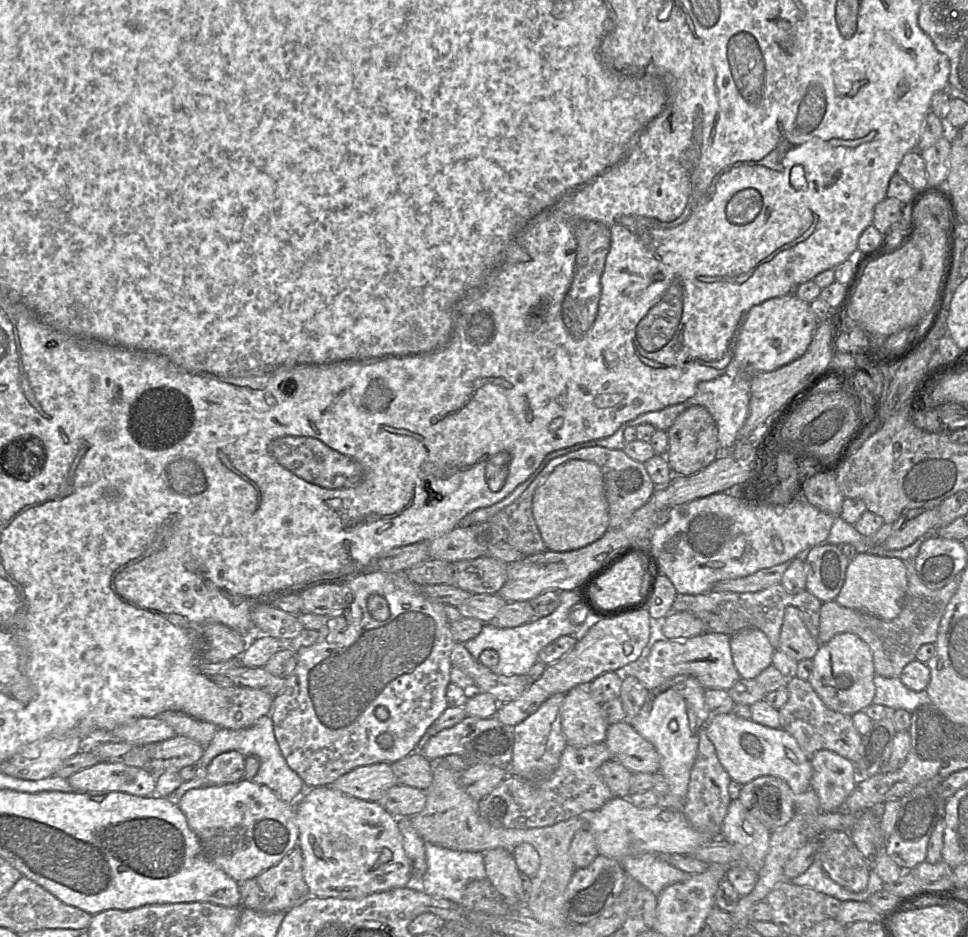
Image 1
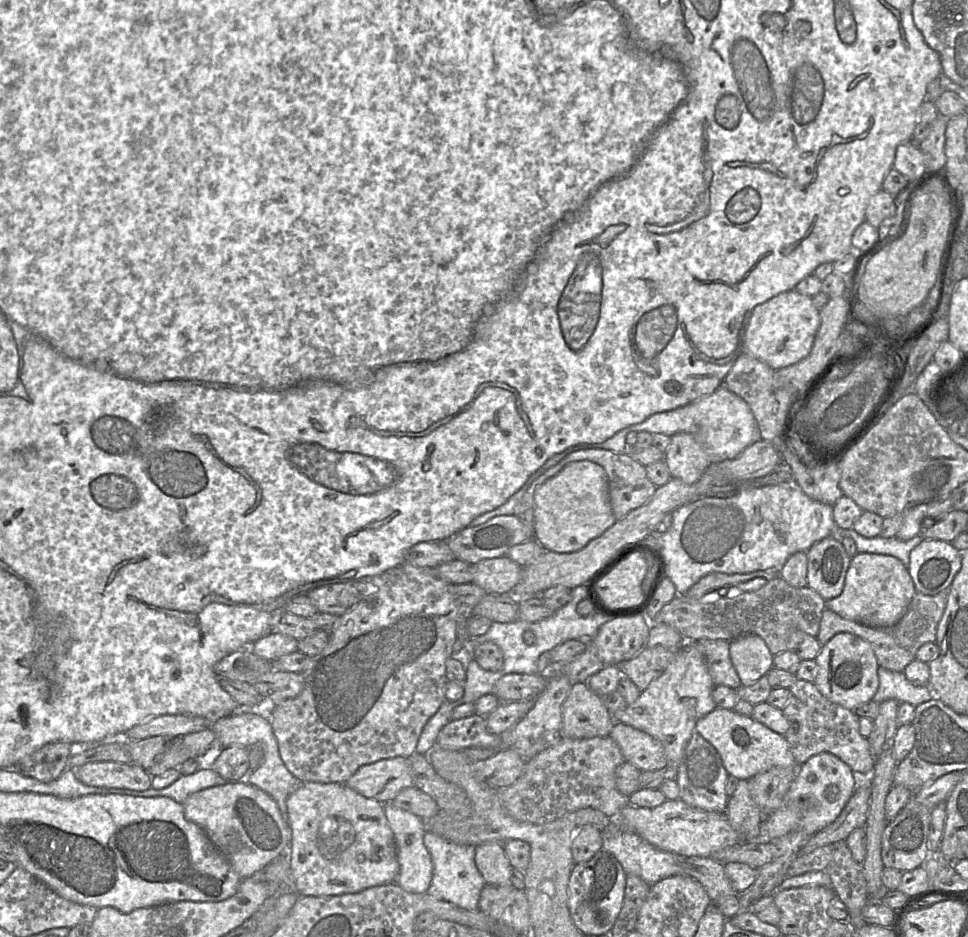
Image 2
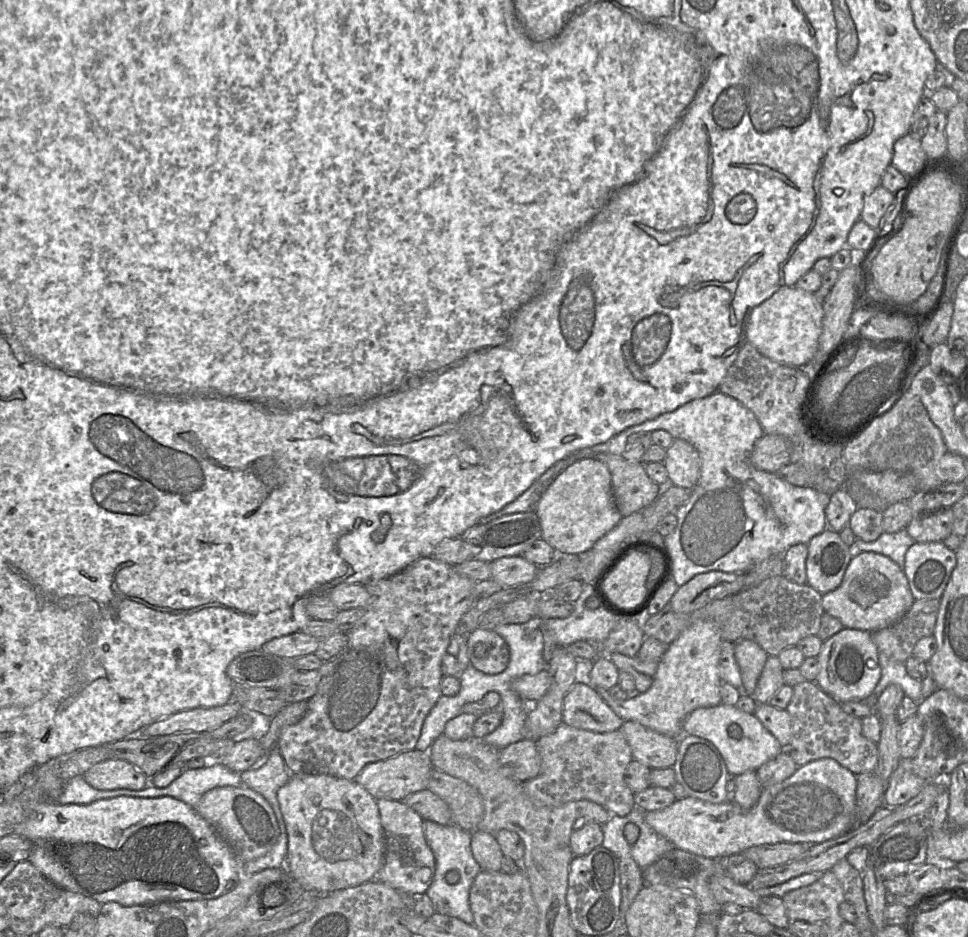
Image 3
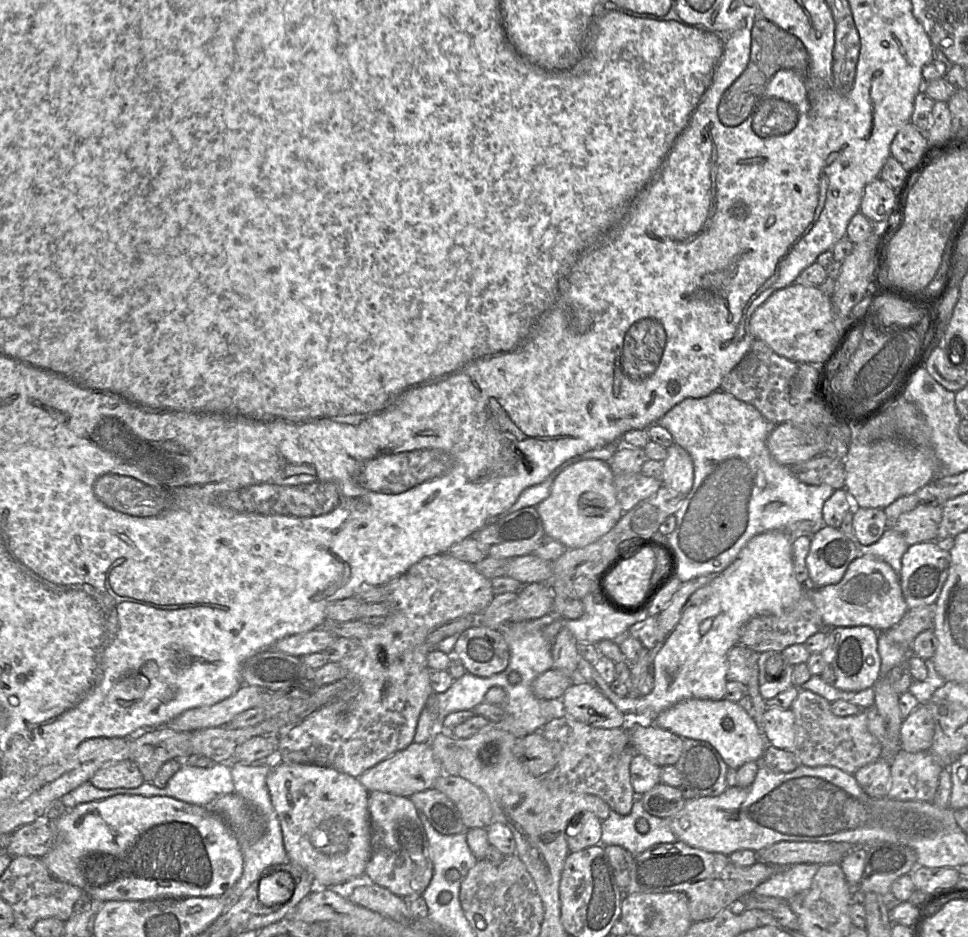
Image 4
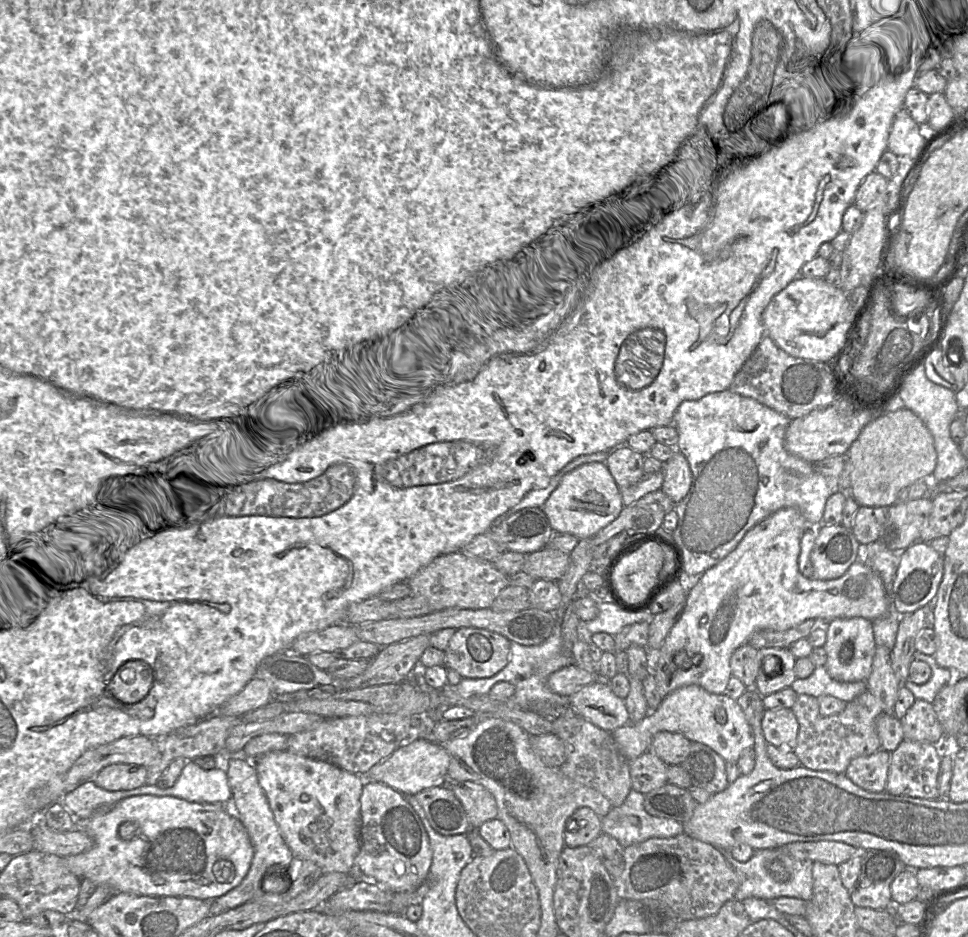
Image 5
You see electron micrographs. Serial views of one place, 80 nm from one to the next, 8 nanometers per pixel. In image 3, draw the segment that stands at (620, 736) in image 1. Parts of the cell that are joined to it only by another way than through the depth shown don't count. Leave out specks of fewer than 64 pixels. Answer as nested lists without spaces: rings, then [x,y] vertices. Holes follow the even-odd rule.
[[[624,721],[619,729],[636,760],[650,769],[670,768],[676,761],[678,739],[660,734],[640,723]]]

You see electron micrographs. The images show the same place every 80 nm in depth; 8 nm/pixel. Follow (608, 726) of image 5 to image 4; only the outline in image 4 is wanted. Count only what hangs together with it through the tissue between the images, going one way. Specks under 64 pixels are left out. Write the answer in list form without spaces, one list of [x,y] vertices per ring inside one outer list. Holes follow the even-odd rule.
[[[587,682],[572,684],[563,694],[561,702],[566,715],[592,727],[624,728],[629,722],[624,713]]]

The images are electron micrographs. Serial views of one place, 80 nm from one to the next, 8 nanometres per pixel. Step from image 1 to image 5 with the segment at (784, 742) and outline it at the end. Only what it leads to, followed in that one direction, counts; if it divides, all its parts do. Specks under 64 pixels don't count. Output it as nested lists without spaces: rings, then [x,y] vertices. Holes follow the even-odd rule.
[[[689,685],[672,691],[663,698],[656,710],[650,711],[640,722],[636,724],[628,723],[615,729],[611,734],[621,754],[631,762],[649,750],[654,735],[661,731],[678,733],[691,742],[705,744],[726,762],[737,762],[742,752],[754,745],[751,726],[738,702],[729,698],[726,694],[709,693],[697,685]]]

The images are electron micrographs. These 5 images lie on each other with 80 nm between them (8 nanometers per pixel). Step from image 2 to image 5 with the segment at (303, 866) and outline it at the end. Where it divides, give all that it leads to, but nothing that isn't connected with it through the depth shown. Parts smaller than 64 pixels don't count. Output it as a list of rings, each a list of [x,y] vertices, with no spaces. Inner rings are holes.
[[[286,750],[265,753],[254,759],[253,765],[276,823],[294,857],[314,862],[323,874],[351,873],[360,851],[360,797],[364,777]]]

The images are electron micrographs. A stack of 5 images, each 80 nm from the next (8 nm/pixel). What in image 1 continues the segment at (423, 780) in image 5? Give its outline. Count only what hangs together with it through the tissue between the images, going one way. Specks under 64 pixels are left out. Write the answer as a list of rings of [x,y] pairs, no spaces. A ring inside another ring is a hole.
[[[376,763],[359,766],[342,775],[329,786],[355,798],[378,802],[388,789],[397,784],[391,764]]]

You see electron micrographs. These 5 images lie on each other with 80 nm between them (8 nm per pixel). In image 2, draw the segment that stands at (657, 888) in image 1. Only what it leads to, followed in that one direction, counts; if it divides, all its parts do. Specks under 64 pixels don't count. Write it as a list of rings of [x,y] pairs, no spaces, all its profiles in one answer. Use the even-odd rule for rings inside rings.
[[[612,825],[602,831],[602,849],[611,853],[622,866],[626,875],[635,875],[641,878],[649,886],[681,874],[681,866],[678,855],[660,850],[638,835],[629,832],[621,832]]]

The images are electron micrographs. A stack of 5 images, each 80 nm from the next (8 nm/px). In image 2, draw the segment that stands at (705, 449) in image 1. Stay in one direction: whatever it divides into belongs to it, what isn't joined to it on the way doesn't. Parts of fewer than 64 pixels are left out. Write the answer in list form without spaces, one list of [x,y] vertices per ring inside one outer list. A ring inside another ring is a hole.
[[[679,432],[671,436],[664,461],[673,478],[693,484],[710,465],[710,460],[694,435]]]

